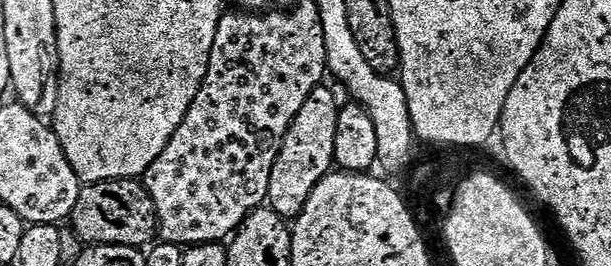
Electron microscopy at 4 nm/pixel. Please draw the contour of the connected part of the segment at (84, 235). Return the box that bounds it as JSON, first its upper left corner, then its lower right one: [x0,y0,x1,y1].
[68,178,159,248]

